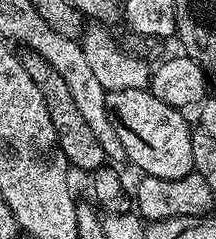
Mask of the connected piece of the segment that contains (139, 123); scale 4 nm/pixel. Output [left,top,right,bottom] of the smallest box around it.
[105,89,194,179]

